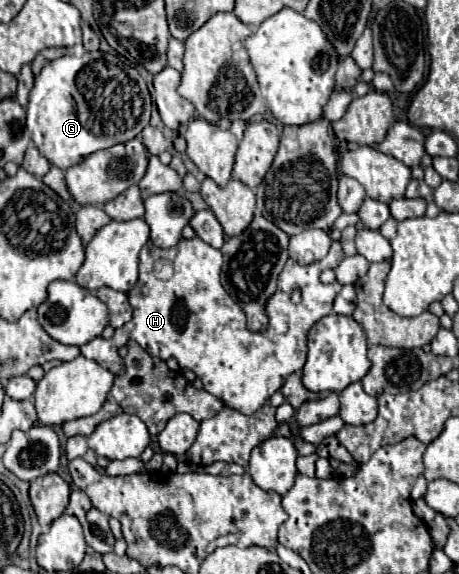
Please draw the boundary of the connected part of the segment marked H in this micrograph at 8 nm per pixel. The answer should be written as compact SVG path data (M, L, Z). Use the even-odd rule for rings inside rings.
M199 237L181 239L171 249L161 249L147 241L139 255L139 279L127 293L133 307L133 319L117 329L111 339L95 337L81 347L81 353L117 373L117 349L127 341L137 341L153 357L161 357L163 361L175 357L183 369L191 369L203 381L205 391L225 399L227 407L241 411L243 415L253 415L281 389L291 373L303 369L307 357L307 331L317 319L331 313L333 299L337 291L341 291L341 283L323 285L319 275L323 269L337 267L343 257L341 243L337 241L331 245L331 253L317 263L303 267L289 259L279 275L277 291L269 297L267 329L251 333L247 329L245 311L229 297L219 281L223 265L219 249L213 249ZM159 259L171 261L173 267L157 265ZM157 269L161 269L161 279L157 277ZM295 289L301 291L299 303L291 301Z

